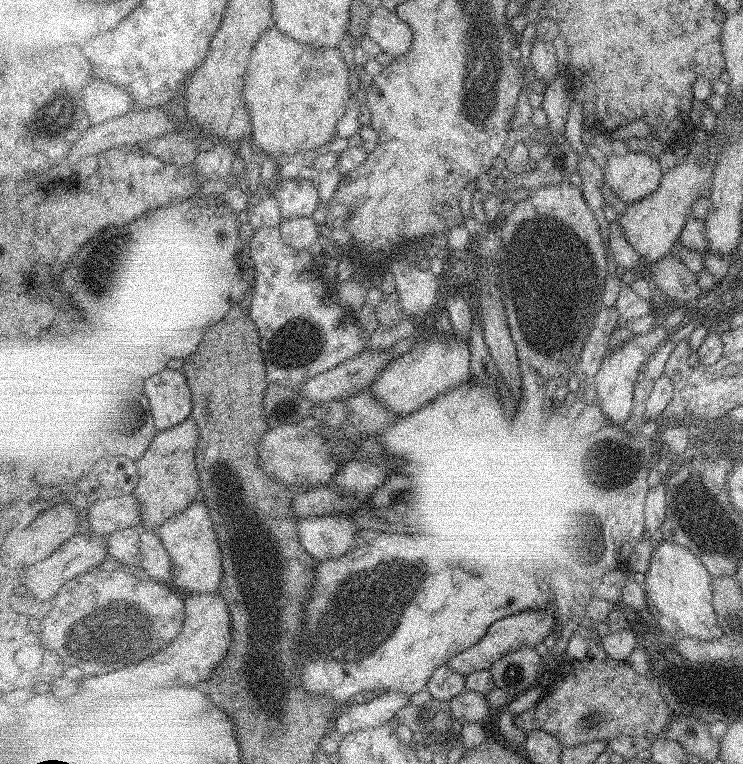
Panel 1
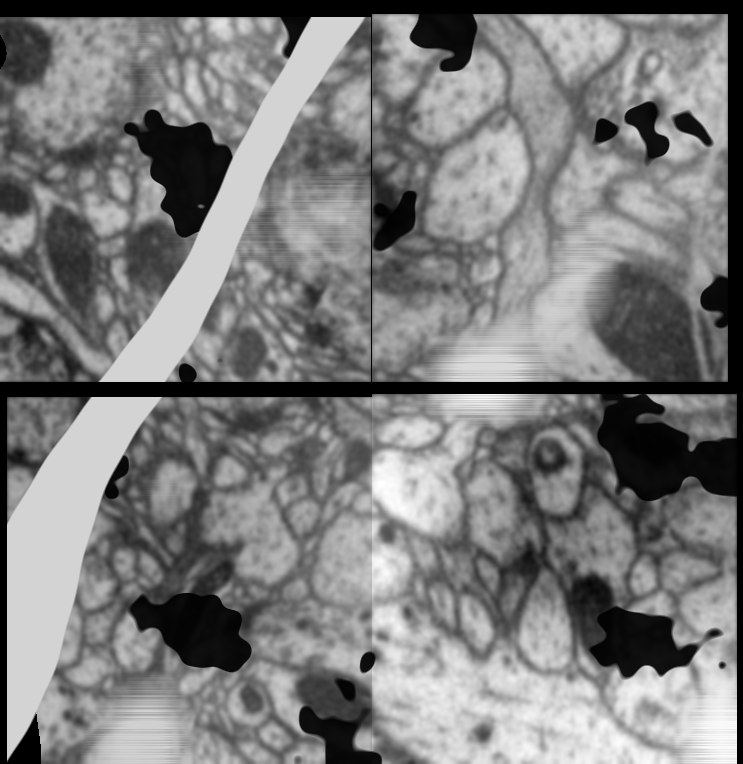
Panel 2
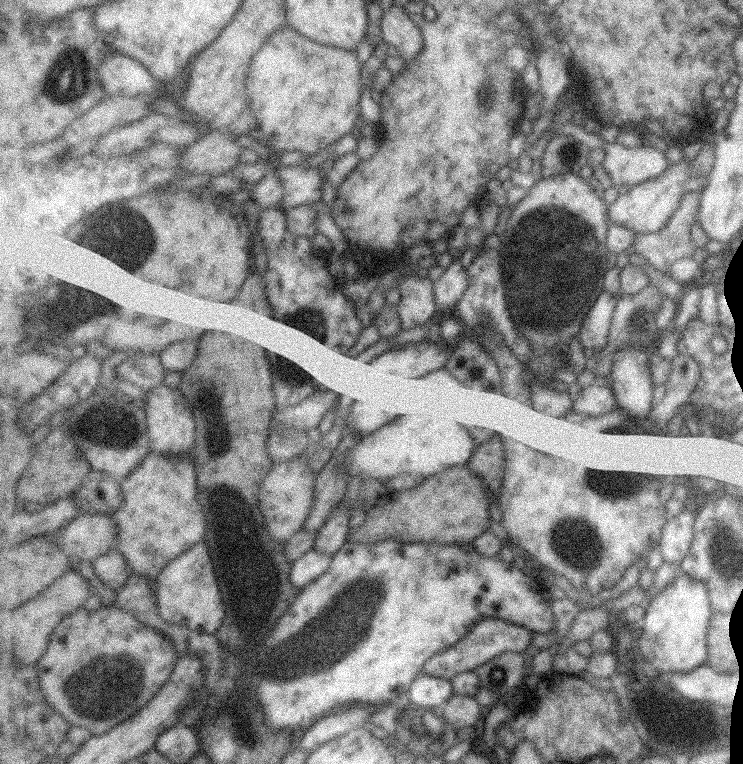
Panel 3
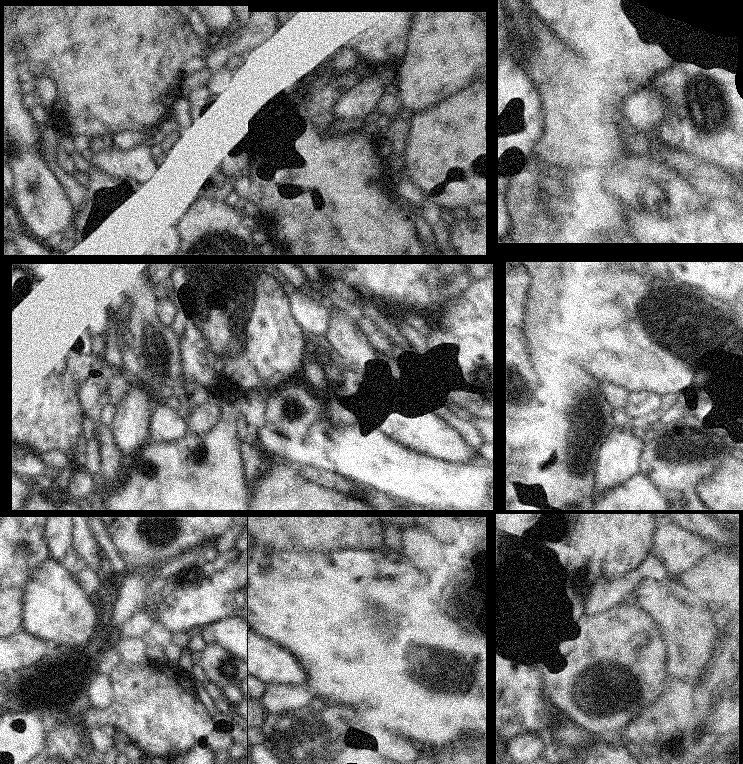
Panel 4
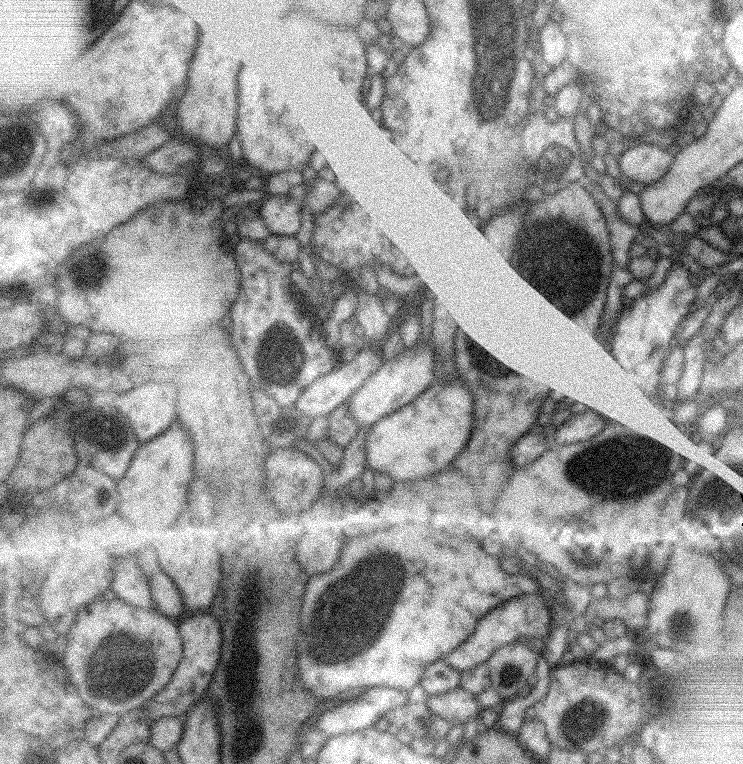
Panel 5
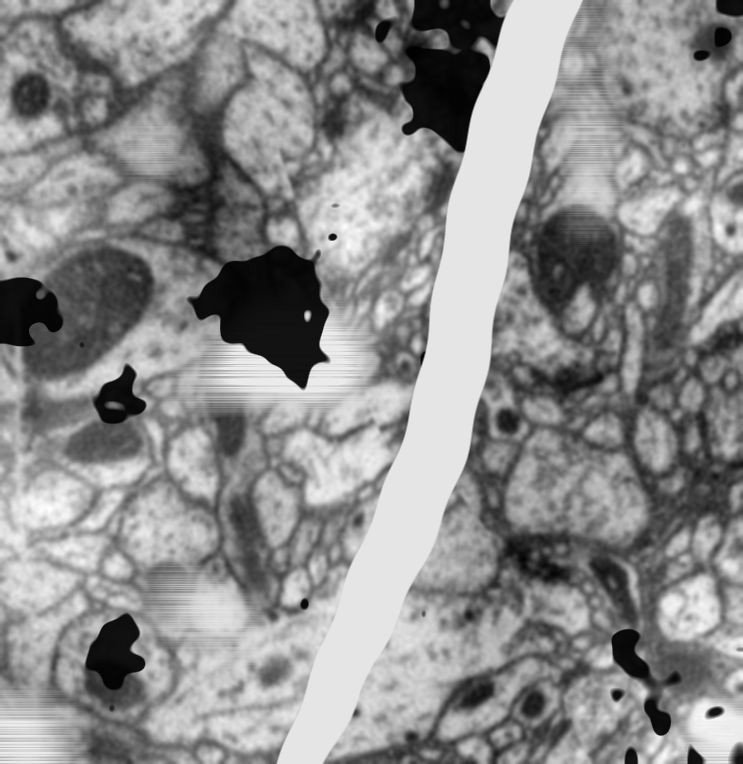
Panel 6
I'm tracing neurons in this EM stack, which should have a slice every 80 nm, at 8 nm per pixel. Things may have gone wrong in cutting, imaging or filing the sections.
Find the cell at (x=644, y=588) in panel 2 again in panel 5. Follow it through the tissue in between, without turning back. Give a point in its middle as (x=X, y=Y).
(x=130, y=583)

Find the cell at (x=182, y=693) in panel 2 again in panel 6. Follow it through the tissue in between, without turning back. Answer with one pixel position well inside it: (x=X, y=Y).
(x=604, y=655)

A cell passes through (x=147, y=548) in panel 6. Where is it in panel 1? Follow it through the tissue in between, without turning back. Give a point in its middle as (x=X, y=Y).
(x=169, y=477)

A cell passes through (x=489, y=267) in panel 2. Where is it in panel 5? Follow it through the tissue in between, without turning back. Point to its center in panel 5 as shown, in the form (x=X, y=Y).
(x=283, y=216)

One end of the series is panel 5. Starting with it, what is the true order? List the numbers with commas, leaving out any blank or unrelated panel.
5, 1, 3, 4, 6, 2

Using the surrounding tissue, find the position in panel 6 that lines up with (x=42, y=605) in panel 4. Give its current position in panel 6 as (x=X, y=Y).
(x=711, y=596)

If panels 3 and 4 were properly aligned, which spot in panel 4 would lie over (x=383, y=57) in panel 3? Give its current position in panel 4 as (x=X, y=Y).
(x=383, y=113)

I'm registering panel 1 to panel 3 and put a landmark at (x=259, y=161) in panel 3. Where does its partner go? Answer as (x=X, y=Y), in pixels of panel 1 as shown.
(x=248, y=179)

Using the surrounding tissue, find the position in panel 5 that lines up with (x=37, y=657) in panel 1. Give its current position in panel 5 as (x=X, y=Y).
(x=56, y=703)

